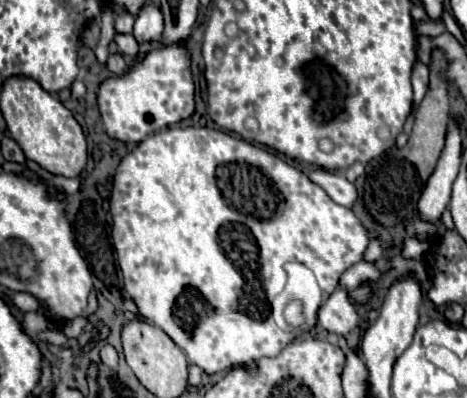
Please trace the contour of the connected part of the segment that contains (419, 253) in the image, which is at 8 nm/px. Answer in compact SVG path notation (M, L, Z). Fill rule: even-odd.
M407 238L405 244L403 244L403 256L405 258L417 258L417 260L421 260L427 252L429 252L429 244L427 242L419 242L415 238Z

